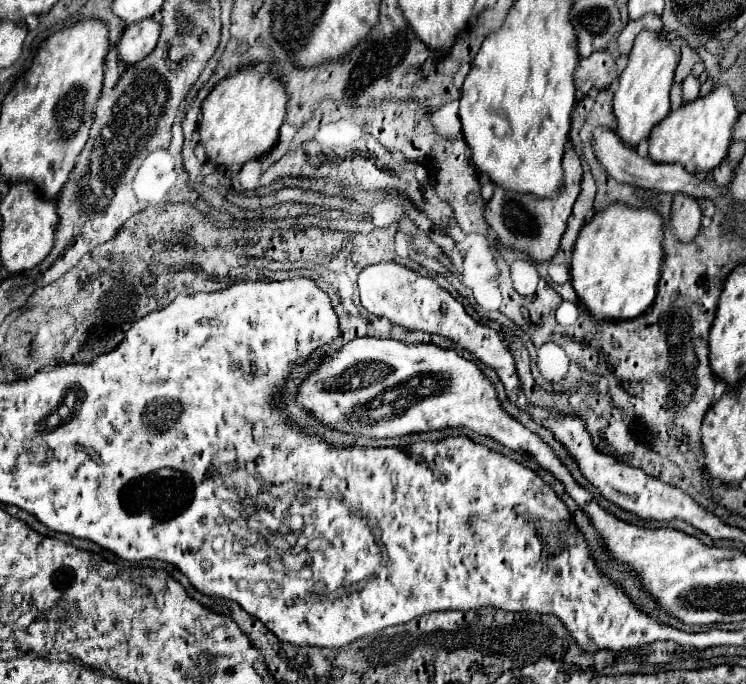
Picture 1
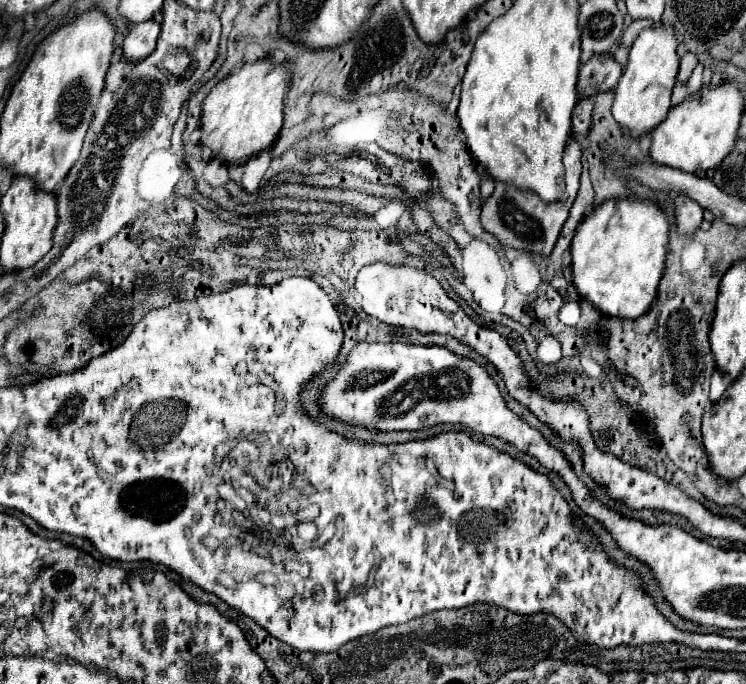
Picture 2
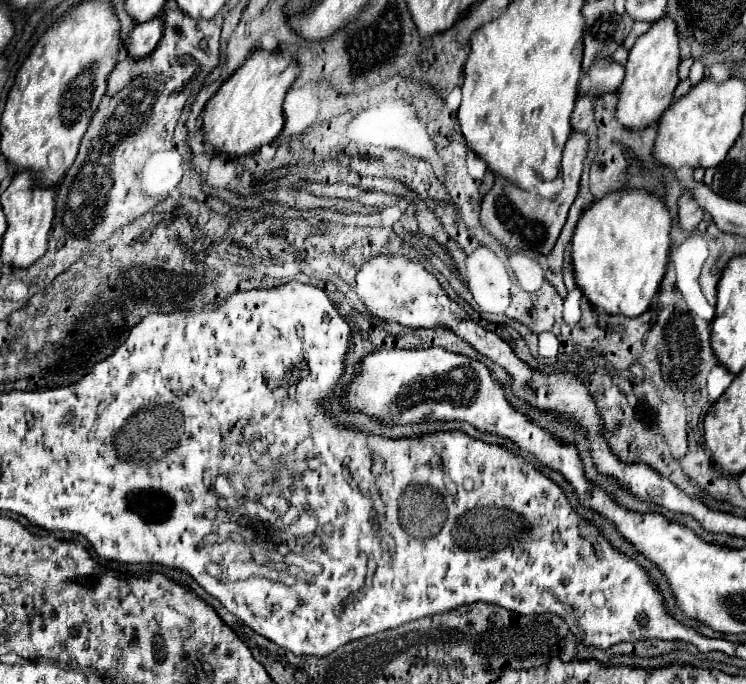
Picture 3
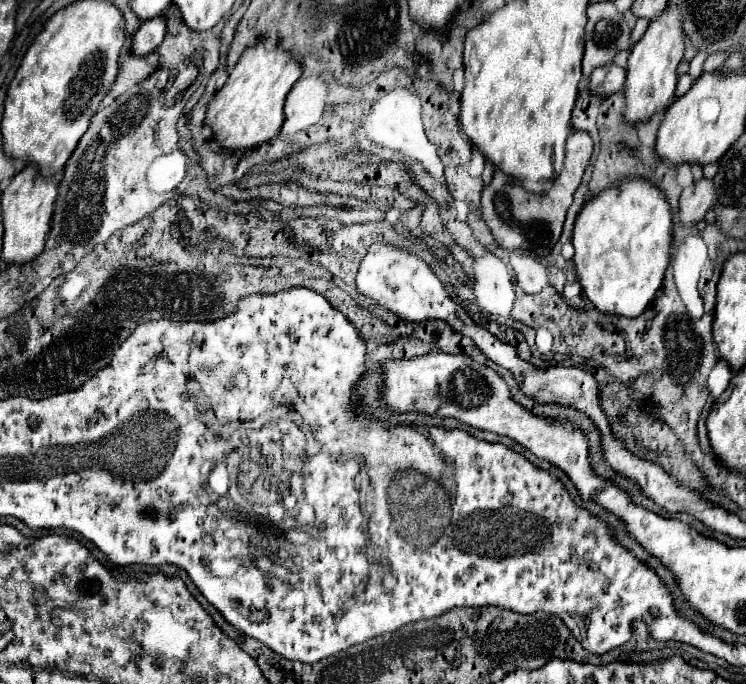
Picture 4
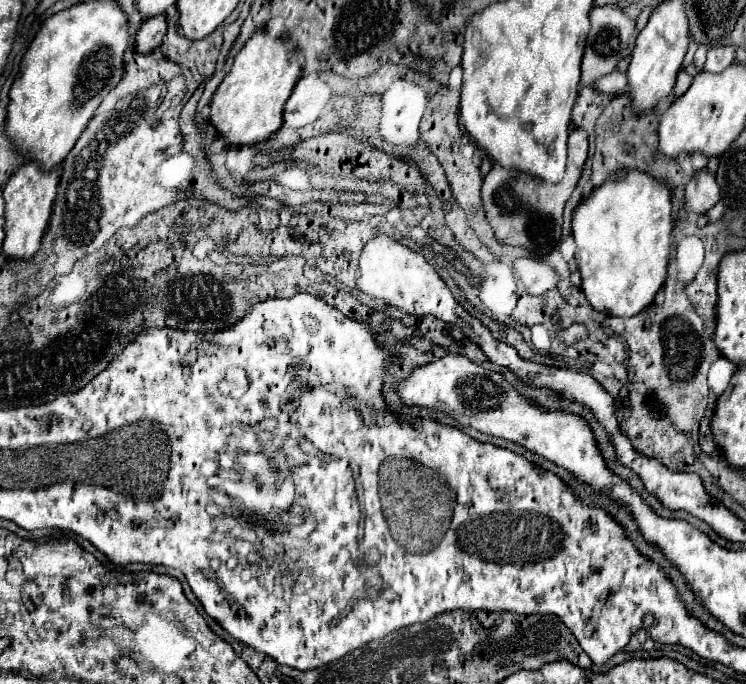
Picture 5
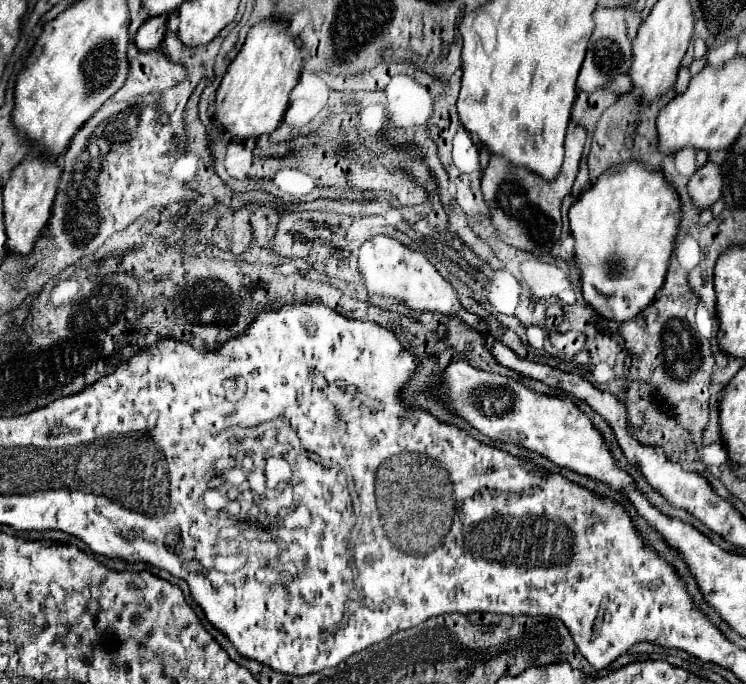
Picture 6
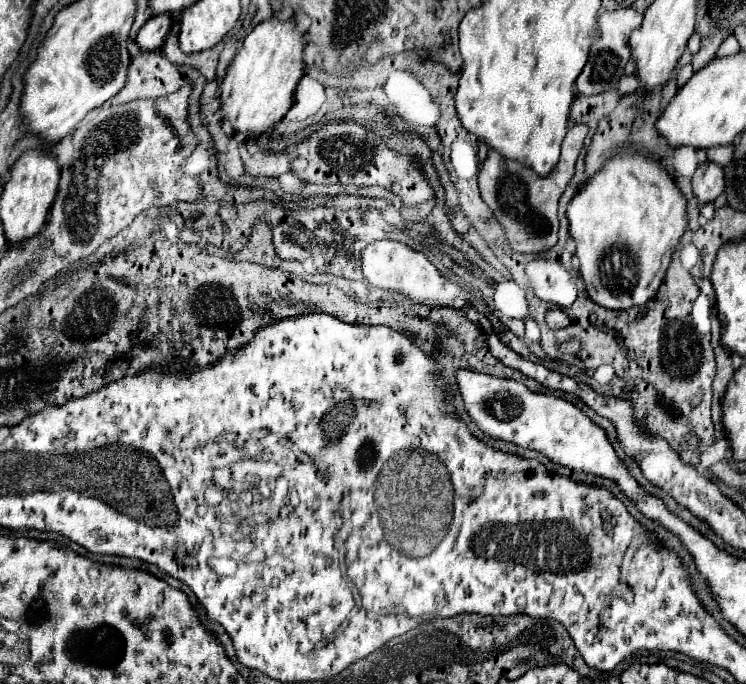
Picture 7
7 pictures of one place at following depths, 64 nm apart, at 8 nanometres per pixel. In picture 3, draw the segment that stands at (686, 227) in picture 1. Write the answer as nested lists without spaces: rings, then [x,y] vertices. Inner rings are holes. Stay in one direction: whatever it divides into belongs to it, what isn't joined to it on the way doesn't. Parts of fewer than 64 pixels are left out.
[[[684,192],[678,198],[678,220],[680,220],[678,224],[680,224],[680,228],[686,232],[696,230],[702,216],[704,216],[704,210],[698,206],[698,202],[692,198],[690,192]]]

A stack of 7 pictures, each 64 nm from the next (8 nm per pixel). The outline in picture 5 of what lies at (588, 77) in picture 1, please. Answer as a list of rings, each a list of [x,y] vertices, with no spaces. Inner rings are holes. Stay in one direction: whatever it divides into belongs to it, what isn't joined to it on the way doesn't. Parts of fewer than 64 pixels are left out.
[[[612,72],[610,76],[602,76],[600,80],[596,80],[594,88],[604,94],[616,96],[616,94],[624,94],[628,90],[628,80],[626,80],[624,72]]]

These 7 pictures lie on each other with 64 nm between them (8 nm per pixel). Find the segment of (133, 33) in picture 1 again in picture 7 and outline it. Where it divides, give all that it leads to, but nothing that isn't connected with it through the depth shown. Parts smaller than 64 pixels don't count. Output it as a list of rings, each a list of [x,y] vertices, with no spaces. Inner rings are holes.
[[[158,14],[158,16],[152,16],[138,32],[136,36],[136,44],[144,50],[158,50],[162,44],[164,44],[164,38],[168,36],[170,32],[170,16],[168,14]]]

